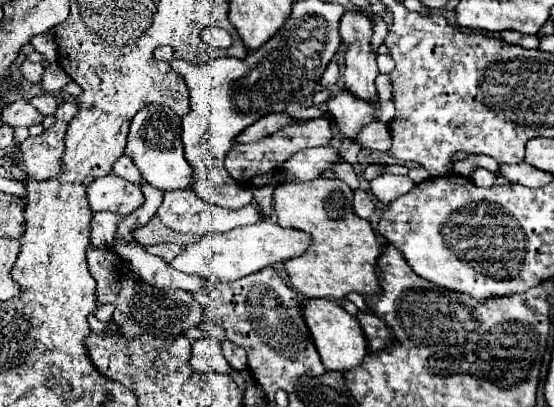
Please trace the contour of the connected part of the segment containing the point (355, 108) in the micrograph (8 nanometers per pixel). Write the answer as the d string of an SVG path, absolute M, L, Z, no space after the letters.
M380 74L376 84L378 84L378 104L376 106L366 104L366 100L354 100L354 96L350 96L344 90L326 102L328 114L344 138L354 140L360 128L372 120L380 120L388 124L394 118L392 82L388 74Z

